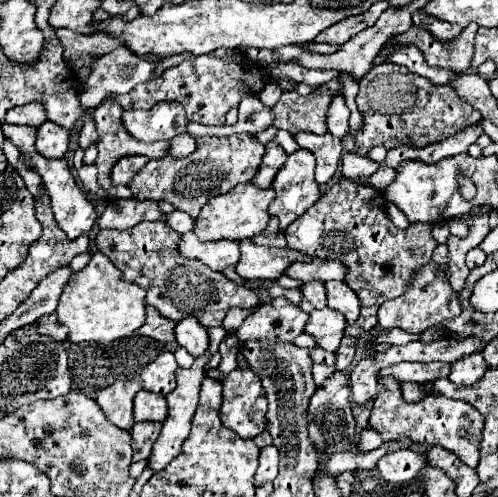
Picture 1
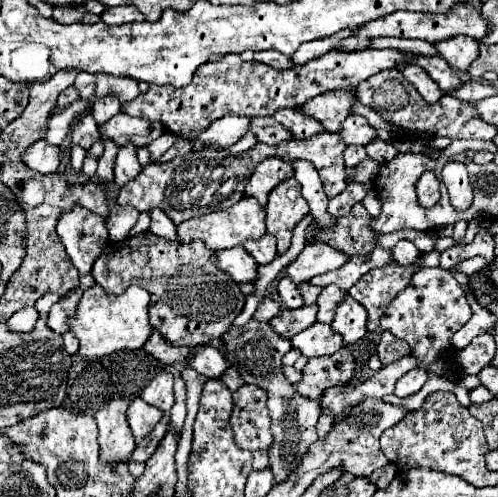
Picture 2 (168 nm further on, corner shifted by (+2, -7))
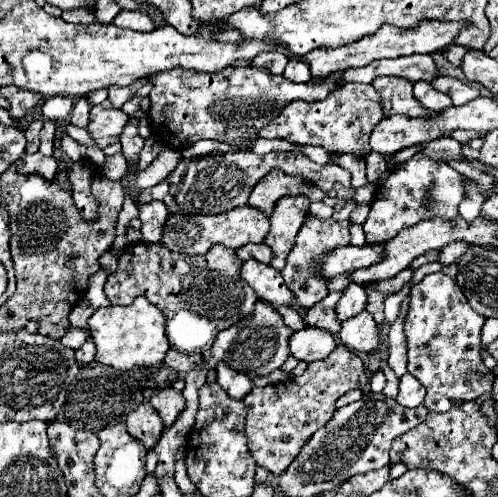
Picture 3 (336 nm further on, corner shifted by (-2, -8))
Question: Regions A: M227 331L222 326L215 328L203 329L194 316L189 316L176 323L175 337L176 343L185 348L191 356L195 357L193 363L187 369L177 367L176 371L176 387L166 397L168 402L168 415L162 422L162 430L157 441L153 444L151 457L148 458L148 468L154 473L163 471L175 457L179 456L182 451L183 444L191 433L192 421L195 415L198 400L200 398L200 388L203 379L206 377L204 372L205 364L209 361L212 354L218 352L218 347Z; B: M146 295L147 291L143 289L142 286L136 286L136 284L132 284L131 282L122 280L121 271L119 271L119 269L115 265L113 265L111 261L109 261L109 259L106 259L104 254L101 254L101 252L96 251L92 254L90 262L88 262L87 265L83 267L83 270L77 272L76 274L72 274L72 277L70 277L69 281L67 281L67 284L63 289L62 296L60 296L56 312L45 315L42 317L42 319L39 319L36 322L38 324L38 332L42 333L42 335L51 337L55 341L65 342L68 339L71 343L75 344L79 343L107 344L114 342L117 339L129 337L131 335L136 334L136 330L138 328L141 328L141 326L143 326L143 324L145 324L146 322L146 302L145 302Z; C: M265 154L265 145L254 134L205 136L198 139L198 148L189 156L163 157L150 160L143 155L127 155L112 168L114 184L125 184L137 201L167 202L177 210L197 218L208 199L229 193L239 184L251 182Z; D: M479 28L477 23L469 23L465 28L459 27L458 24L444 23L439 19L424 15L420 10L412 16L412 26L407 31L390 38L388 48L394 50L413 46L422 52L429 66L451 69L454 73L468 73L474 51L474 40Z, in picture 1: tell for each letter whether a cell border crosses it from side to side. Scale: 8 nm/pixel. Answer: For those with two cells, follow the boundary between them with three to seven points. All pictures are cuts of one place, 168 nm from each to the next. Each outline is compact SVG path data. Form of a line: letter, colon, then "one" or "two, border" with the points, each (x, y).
A: two, border (207, 330), (209, 345), (201, 355), (195, 358)
B: two, border (56, 312), (57, 320), (67, 329), (68, 338)
C: two, border (149, 160), (137, 172), (125, 184)
D: two, border (412, 25), (422, 27), (442, 43), (450, 42), (463, 28)

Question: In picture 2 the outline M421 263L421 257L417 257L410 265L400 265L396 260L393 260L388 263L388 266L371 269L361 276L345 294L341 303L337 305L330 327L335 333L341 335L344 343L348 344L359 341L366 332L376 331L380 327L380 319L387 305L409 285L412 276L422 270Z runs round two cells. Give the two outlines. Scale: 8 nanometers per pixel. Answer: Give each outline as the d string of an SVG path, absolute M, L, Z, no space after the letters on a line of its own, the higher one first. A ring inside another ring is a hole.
M421 257L410 265L400 265L393 260L388 266L371 269L349 289L347 293L367 310L367 332L380 327L387 305L409 285L412 276L422 270L421 263Z
M347 293L337 305L330 327L335 333L341 335L344 343L352 344L366 334L367 318L367 310Z

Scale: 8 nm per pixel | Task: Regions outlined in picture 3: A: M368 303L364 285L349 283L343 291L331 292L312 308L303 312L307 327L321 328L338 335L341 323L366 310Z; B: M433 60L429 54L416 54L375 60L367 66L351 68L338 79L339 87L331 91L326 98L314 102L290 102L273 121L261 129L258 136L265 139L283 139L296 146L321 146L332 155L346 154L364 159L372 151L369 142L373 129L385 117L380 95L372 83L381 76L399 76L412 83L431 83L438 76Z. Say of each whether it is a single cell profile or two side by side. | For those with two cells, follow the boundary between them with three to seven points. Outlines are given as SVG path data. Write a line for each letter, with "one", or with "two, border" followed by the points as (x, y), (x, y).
A: two, border (343, 291), (335, 306), (336, 316), (342, 322)
B: two, border (371, 83), (349, 82), (339, 85)

